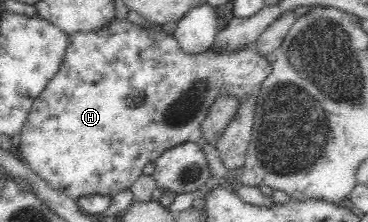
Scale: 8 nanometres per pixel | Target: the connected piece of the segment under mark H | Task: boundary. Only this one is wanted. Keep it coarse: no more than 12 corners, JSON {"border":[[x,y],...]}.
{"border":[[162,24],[67,34],[21,129],[26,165],[78,199],[130,190],[240,105],[252,44],[182,52]]}

